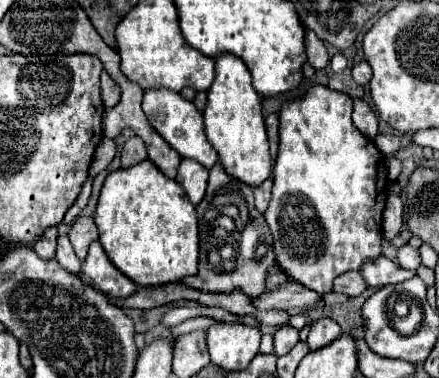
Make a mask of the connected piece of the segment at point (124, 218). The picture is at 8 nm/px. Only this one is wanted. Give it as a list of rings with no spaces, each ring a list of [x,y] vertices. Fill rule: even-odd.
[[[150,160],[132,168],[120,168],[106,178],[94,220],[100,232],[100,244],[106,250],[108,258],[116,264],[118,270],[124,272],[124,276],[128,276],[138,286],[162,286],[198,274],[196,206],[190,204],[184,188],[176,180],[164,176]]]

